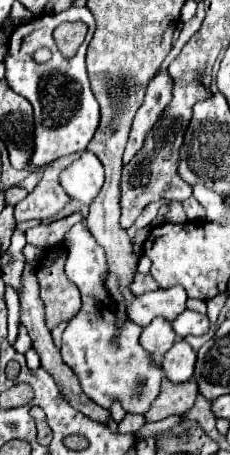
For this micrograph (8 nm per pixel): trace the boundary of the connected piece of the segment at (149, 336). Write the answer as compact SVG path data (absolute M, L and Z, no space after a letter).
M155 318L149 326L143 328L139 344L147 352L151 352L155 356L163 356L173 346L175 340L177 340L177 336L171 328L171 322L167 322L165 318Z

